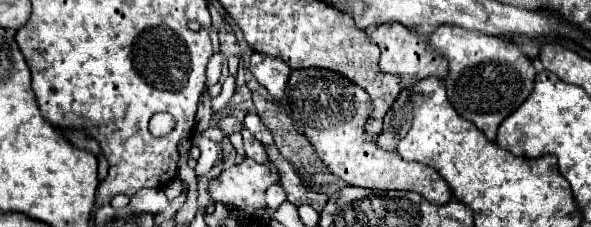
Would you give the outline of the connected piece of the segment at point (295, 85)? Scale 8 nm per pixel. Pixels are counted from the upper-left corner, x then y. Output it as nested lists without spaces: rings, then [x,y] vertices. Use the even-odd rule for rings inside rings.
[[[298,69],[292,71],[288,79],[286,97],[296,129],[308,137],[328,171],[348,185],[364,189],[416,191],[436,205],[444,205],[452,199],[448,183],[432,167],[404,161],[396,151],[384,151],[374,141],[364,139],[368,137],[364,123],[370,117],[372,99],[358,85],[352,85],[338,73],[326,69]]]

